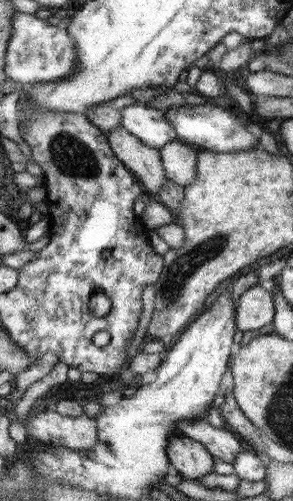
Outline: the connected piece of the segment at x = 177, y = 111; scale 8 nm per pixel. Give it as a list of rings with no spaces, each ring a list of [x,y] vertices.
[[[216,104],[179,105],[165,110],[168,120],[174,125],[178,139],[198,149],[216,153],[249,152],[257,145],[257,137],[247,125],[233,115],[227,106]]]

